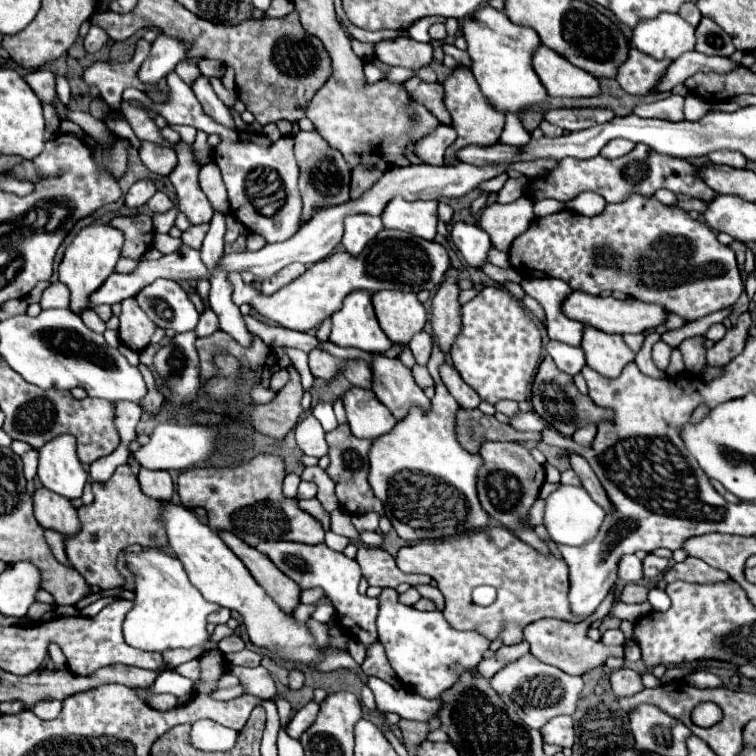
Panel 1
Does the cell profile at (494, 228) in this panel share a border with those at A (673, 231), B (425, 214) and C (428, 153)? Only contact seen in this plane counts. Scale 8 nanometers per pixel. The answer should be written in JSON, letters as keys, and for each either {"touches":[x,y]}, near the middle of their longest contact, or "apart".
{"A":{"touches":[520,234]},"B":"apart","C":"apart"}

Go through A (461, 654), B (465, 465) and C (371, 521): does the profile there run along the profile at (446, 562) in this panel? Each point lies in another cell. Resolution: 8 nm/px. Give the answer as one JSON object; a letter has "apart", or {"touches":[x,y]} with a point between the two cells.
{"A":{"touches":[464,630]},"B":{"touches":[448,536]},"C":"apart"}

